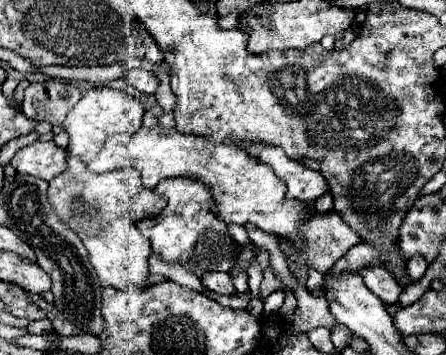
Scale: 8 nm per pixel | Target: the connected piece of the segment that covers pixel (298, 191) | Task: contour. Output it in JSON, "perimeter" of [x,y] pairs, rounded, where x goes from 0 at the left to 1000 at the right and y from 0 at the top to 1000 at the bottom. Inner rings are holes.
{"perimeter":[[[547,406],[547,417],[561,428],[561,439],[583,445],[587,456],[605,462],[628,507],[646,524],[646,558],[673,563],[686,575],[709,569],[717,552],[726,552],[740,530],[726,507],[726,496],[709,479],[682,473],[664,451],[646,451],[646,439],[632,428],[632,417],[605,417],[583,406]]]}

